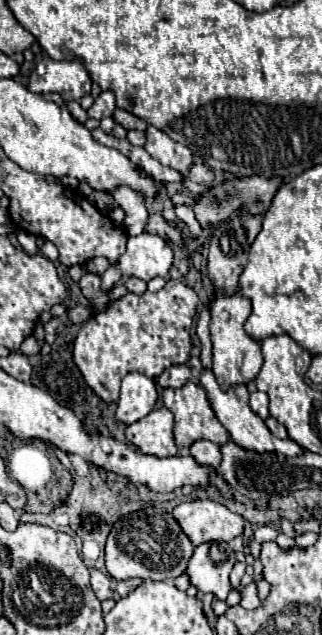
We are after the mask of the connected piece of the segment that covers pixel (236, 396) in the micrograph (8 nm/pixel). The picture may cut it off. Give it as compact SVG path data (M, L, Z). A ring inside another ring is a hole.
M202 368L200 372L200 384L204 386L206 394L208 394L208 400L210 400L210 406L216 414L216 418L220 420L220 424L230 432L230 438L242 446L242 448L248 448L248 450L254 450L254 452L280 452L284 456L298 456L302 454L302 448L294 442L294 440L280 440L276 438L264 424L264 420L260 420L248 406L248 390L246 390L246 384L236 384L236 386L230 386L228 390L222 390L212 374L210 368Z

